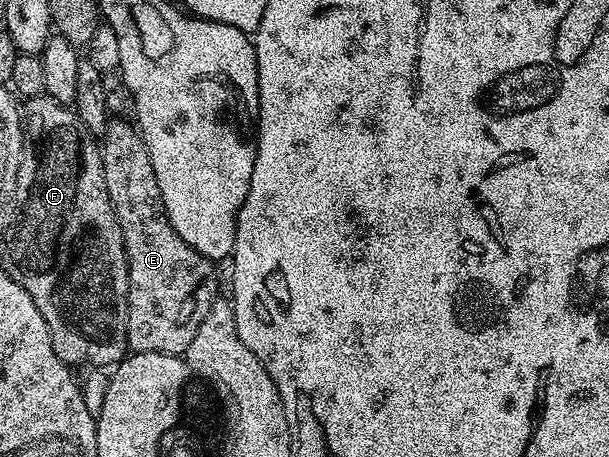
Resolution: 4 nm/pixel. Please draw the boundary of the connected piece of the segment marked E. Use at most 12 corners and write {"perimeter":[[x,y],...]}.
{"perimeter":[[139,130],[100,149],[128,258],[128,345],[183,356],[217,264],[170,225]]}

